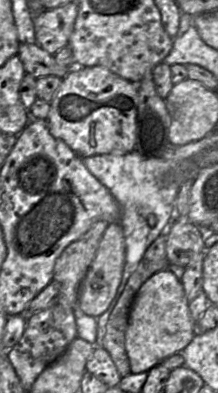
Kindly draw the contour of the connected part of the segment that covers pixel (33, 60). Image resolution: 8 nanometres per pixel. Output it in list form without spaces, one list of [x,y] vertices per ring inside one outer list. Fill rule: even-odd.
[[[20,43],[17,55],[20,57],[25,72],[34,78],[54,75],[59,78],[65,77],[70,69],[59,65],[54,55],[42,49],[38,44]]]

